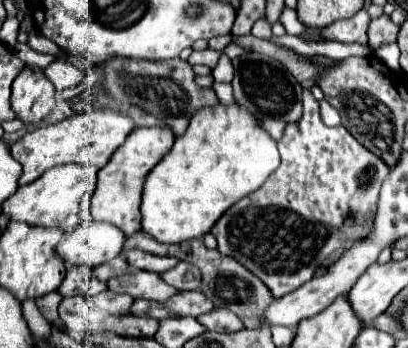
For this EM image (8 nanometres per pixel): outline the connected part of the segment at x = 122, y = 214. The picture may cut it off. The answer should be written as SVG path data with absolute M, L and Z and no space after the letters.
M135 127L127 141L113 153L111 161L99 171L97 191L93 195L93 219L95 221L109 221L117 225L127 237L141 229L141 191L147 173L155 167L155 163L171 149L175 135L167 127Z

